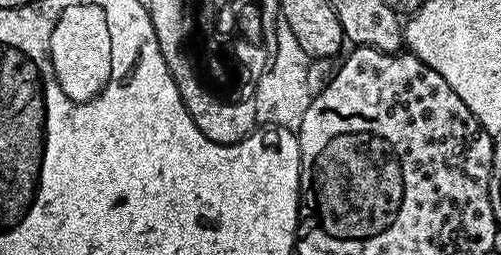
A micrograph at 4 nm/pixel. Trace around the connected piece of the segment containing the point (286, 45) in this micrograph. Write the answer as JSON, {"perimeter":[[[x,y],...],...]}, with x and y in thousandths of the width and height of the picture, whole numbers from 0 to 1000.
{"perimeter":[[[553,67],[543,94],[547,114],[547,173],[541,243],[523,298],[503,345],[507,365],[505,443],[525,463],[537,490],[571,502],[573,514],[597,522],[603,467],[611,455],[611,427],[623,404],[623,373],[615,357],[611,282],[621,227],[605,200],[603,180],[589,153],[579,94],[569,71]]]}

